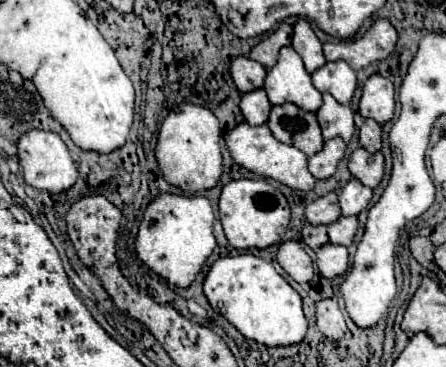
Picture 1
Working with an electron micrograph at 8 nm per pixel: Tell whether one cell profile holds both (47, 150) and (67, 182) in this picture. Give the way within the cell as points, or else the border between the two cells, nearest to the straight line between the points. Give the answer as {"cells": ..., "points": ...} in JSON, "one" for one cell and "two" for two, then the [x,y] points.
{"cells":"one","points":[[58,166]]}

